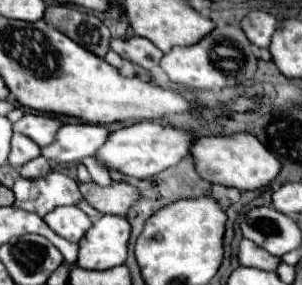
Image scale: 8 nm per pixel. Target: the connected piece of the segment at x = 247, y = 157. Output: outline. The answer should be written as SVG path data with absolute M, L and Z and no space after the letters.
M233 132L233 134L223 134L223 136L203 136L197 138L191 154L195 158L197 172L213 182L213 184L223 184L223 186L233 186L239 190L257 190L267 186L269 182L275 180L275 176L281 172L279 160L267 152L267 148L259 142L257 136L249 132Z

